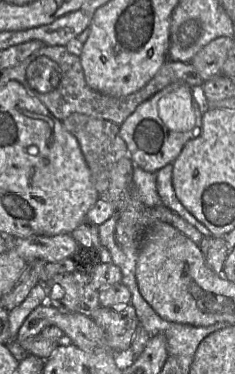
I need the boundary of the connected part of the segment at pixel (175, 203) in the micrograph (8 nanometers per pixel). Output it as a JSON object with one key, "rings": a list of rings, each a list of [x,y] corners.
{"rings":[[[167,164],[156,173],[156,187],[161,202],[164,206],[168,207],[188,223],[193,225],[203,236],[213,236],[212,233],[178,200],[172,184],[172,173],[172,164]]]}

